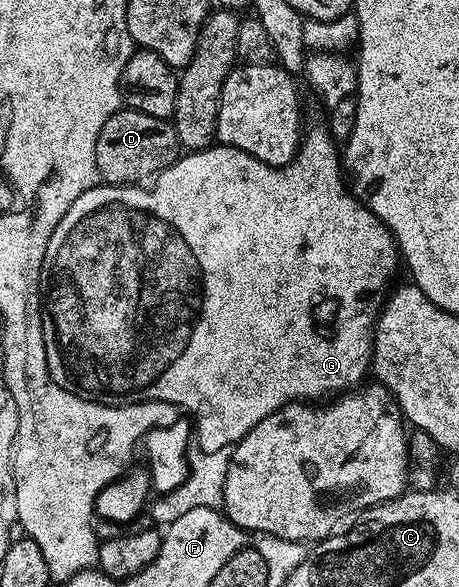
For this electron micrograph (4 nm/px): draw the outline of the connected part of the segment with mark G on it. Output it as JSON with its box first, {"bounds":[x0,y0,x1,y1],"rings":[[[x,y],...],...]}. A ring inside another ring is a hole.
{"bounds":[48,125,400,452],"rings":[[[320,125],[303,134],[296,157],[283,167],[256,161],[256,157],[235,147],[211,145],[204,151],[183,154],[177,163],[160,172],[149,185],[95,185],[80,193],[80,197],[72,201],[68,213],[60,217],[52,241],[48,241],[52,267],[54,263],[54,288],[50,295],[48,291],[48,311],[54,314],[58,343],[74,374],[73,390],[109,407],[152,401],[172,403],[194,416],[197,434],[204,440],[207,452],[225,452],[239,443],[257,423],[264,421],[264,417],[276,413],[276,409],[286,403],[318,401],[357,388],[367,378],[366,371],[368,375],[372,363],[374,325],[388,288],[395,282],[393,279],[398,267],[400,271],[400,256],[393,233],[348,190],[344,163],[339,148],[337,151],[334,147],[338,148],[335,140],[327,128]],[[70,279],[82,306],[78,343],[70,343]]]}

